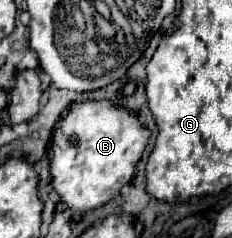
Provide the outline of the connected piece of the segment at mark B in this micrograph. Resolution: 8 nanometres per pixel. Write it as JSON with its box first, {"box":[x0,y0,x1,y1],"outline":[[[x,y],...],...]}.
{"box":[51,101,151,213],"outline":[[[83,101],[73,103],[69,113],[57,123],[51,141],[51,185],[61,195],[61,201],[73,213],[89,211],[111,201],[123,185],[127,185],[135,175],[135,165],[139,163],[151,131],[141,121],[139,113],[125,113],[109,101]]]}

